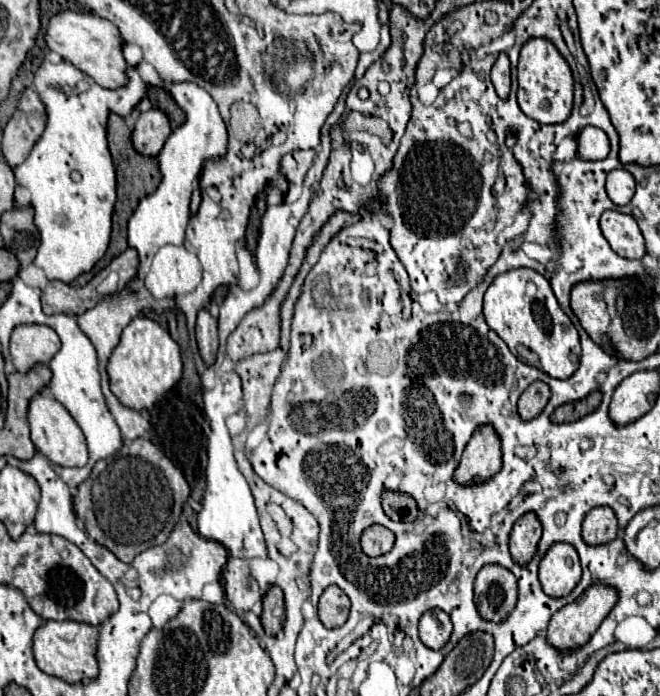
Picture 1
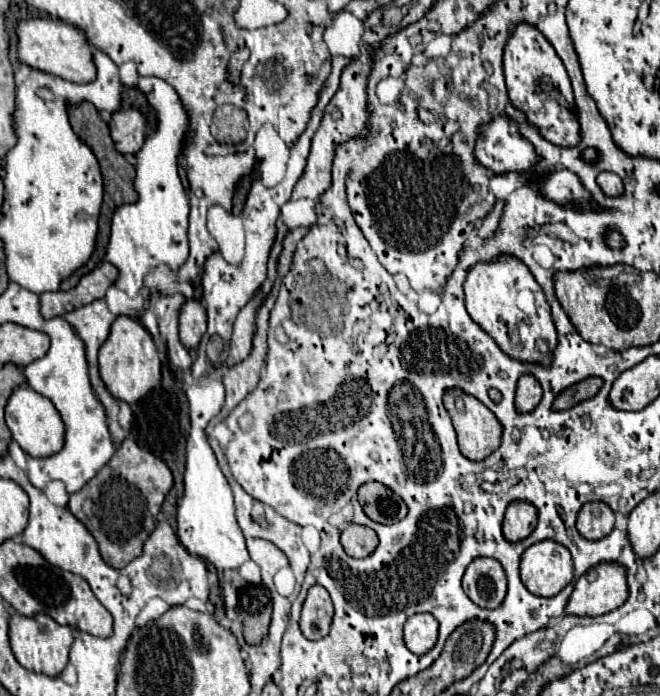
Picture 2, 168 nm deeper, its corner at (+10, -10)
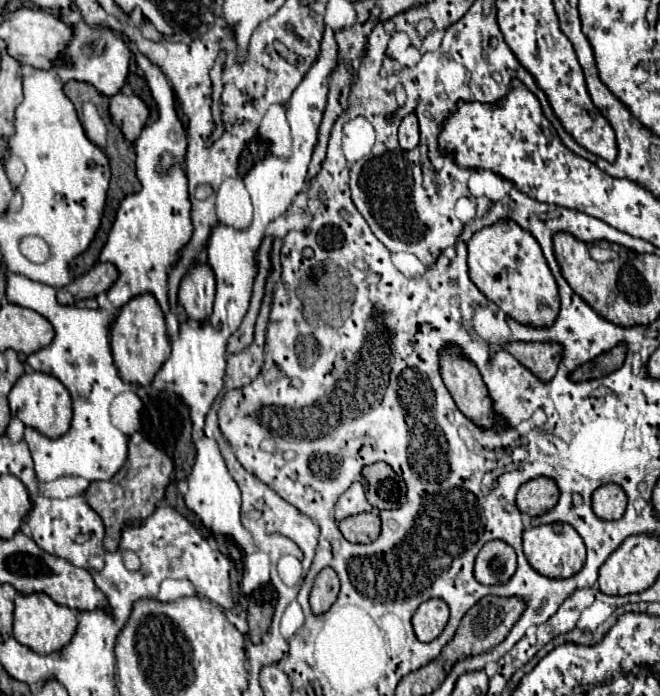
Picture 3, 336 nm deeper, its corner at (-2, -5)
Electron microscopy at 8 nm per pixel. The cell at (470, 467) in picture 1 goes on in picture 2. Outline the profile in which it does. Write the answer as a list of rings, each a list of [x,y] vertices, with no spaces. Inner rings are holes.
[[[452,389],[446,391],[444,405],[452,415],[458,447],[466,459],[486,459],[500,445],[500,423],[478,399]]]

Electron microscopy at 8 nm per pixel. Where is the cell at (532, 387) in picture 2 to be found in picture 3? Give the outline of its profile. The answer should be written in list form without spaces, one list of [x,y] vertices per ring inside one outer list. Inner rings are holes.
[[[510,342],[506,348],[544,382],[556,374],[562,358],[562,346],[556,342]]]

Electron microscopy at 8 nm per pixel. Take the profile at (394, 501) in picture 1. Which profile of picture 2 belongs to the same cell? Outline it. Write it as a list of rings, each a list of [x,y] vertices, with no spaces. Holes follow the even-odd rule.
[[[374,481],[360,487],[358,501],[360,501],[364,513],[372,521],[382,523],[382,525],[398,523],[408,513],[408,507],[402,501],[402,497],[398,497],[394,491],[390,491],[388,487],[384,487],[380,483],[374,483]]]

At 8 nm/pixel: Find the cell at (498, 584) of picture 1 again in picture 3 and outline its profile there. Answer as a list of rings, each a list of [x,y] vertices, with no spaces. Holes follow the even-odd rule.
[[[490,540],[476,556],[474,576],[480,584],[502,584],[516,572],[516,552],[502,540]]]

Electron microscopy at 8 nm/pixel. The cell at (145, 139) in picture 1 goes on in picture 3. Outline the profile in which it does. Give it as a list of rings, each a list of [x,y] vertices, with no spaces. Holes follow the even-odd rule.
[[[114,94],[110,98],[108,112],[112,116],[112,122],[124,132],[126,140],[130,142],[134,142],[140,136],[148,120],[148,108],[136,94]]]

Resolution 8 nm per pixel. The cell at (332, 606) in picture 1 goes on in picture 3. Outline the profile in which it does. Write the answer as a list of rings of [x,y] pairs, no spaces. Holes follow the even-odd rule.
[[[322,568],[320,574],[314,578],[312,592],[310,592],[312,612],[314,614],[326,612],[334,604],[334,600],[338,598],[338,592],[340,592],[338,574],[332,568]]]

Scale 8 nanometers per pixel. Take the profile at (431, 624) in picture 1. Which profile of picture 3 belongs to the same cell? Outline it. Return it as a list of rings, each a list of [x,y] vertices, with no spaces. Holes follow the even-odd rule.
[[[430,598],[428,602],[422,602],[412,618],[414,632],[422,642],[438,638],[446,622],[448,622],[448,604],[440,598]]]

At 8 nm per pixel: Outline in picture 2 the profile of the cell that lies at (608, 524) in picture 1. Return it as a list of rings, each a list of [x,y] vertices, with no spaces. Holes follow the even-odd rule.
[[[586,503],[578,513],[576,529],[588,541],[604,539],[614,529],[614,513],[606,503]]]

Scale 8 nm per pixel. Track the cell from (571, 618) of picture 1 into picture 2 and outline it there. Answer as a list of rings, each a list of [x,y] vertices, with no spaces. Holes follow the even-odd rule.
[[[602,563],[576,581],[564,615],[598,617],[620,607],[626,597],[628,585],[624,567],[616,563]]]

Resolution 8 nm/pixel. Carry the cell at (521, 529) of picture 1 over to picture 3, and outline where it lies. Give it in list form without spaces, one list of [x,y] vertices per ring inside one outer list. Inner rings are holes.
[[[534,478],[528,480],[516,496],[516,504],[520,512],[526,512],[530,516],[538,516],[550,508],[556,506],[560,498],[560,490],[552,478]]]

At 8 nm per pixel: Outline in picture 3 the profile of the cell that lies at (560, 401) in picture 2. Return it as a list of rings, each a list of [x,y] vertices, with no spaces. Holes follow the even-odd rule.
[[[620,342],[618,346],[614,346],[612,350],[600,354],[598,358],[578,366],[570,378],[574,382],[580,382],[580,380],[590,380],[590,378],[600,378],[600,376],[606,376],[614,370],[618,370],[622,364],[624,364],[624,358],[626,358],[626,344]]]

